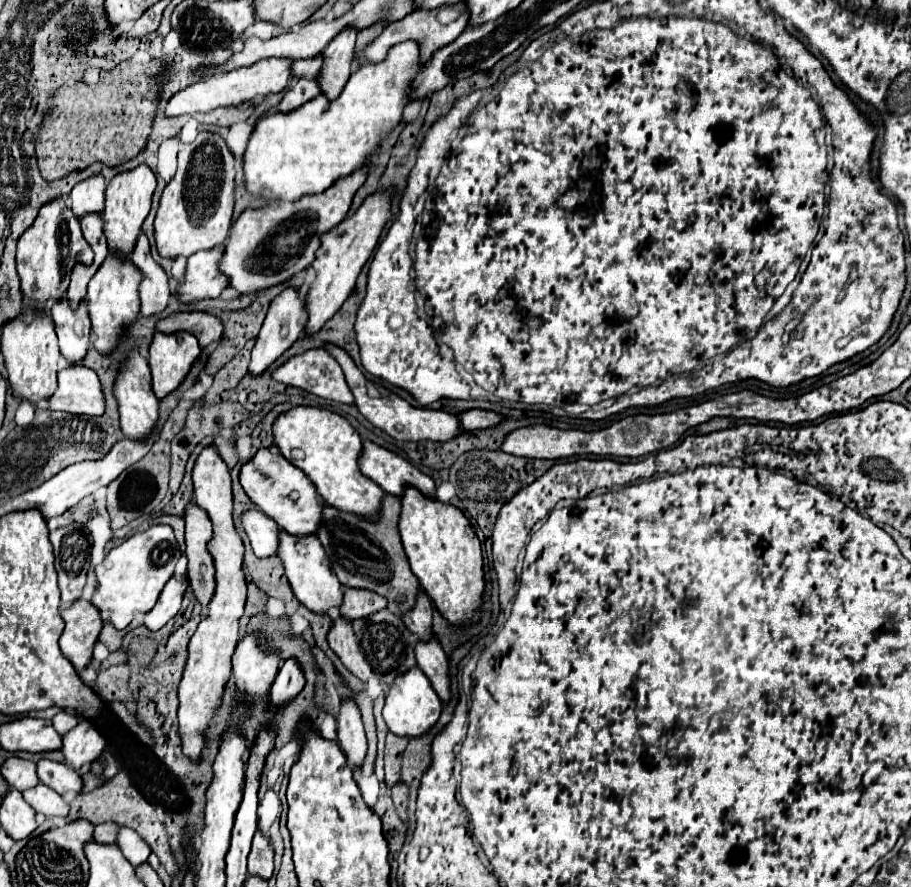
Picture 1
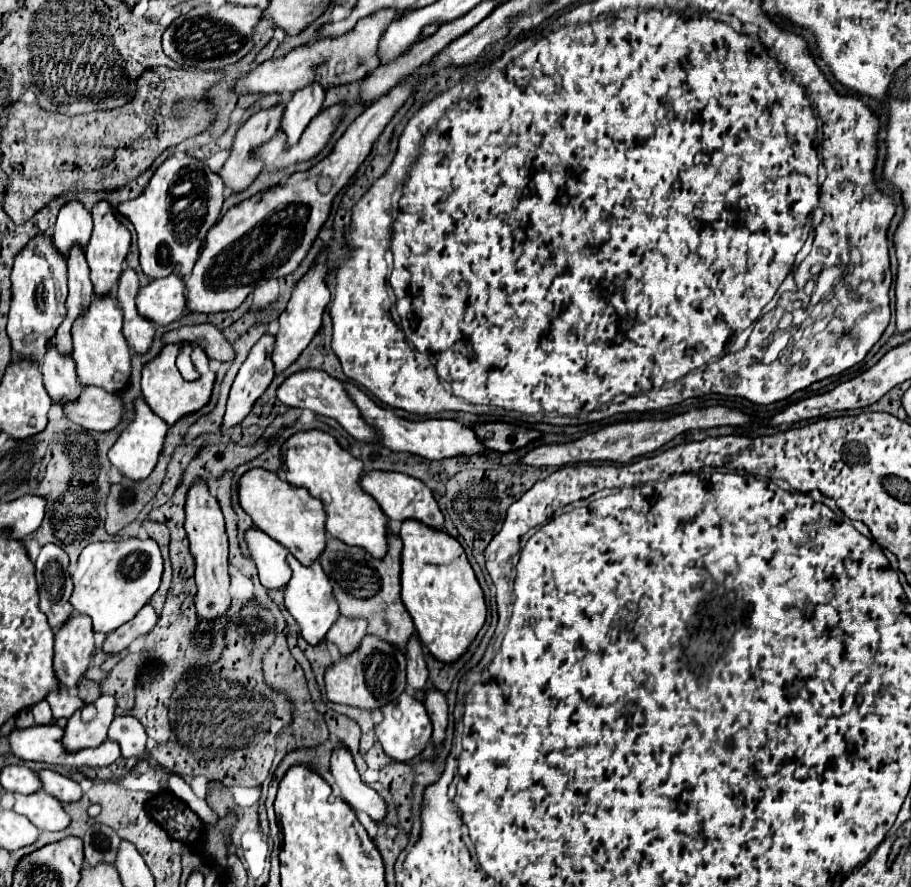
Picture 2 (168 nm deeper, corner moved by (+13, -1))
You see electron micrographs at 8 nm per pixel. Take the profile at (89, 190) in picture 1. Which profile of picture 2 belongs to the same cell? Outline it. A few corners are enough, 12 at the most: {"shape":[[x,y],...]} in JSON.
{"shape":[[80,202],[62,206],[52,242],[68,256],[88,246],[92,214]]}

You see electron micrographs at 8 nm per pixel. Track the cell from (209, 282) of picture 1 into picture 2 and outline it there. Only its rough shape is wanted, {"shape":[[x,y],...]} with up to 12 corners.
{"shape":[[178,274],[140,288],[136,308],[166,326],[186,312]]}

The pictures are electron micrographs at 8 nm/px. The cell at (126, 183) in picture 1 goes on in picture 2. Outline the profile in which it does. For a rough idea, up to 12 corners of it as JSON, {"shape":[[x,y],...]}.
{"shape":[[108,202],[92,208],[94,294],[116,292],[130,232]]}

